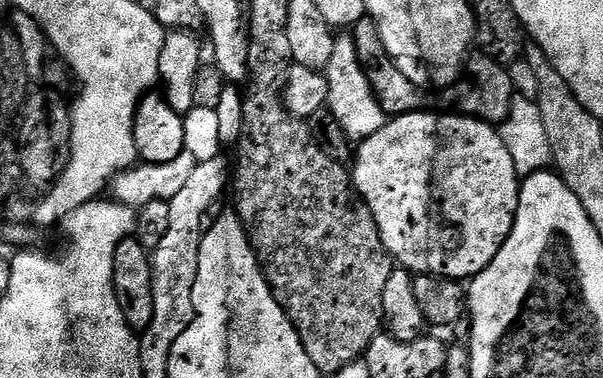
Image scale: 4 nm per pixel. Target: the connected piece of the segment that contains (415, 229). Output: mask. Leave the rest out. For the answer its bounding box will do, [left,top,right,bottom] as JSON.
[353,110,521,281]

